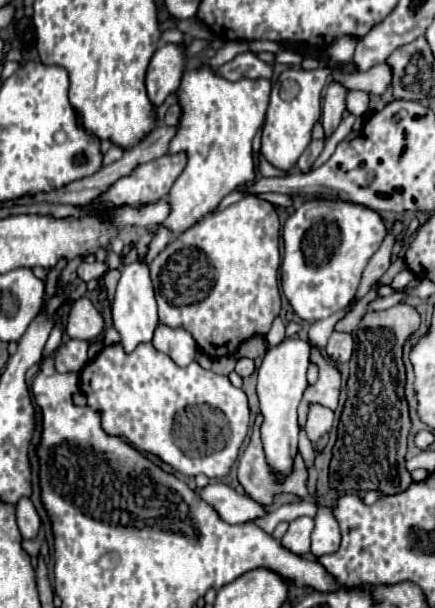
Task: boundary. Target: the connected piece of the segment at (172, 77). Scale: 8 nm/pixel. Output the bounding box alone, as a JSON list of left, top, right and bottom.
[146,44,184,108]

